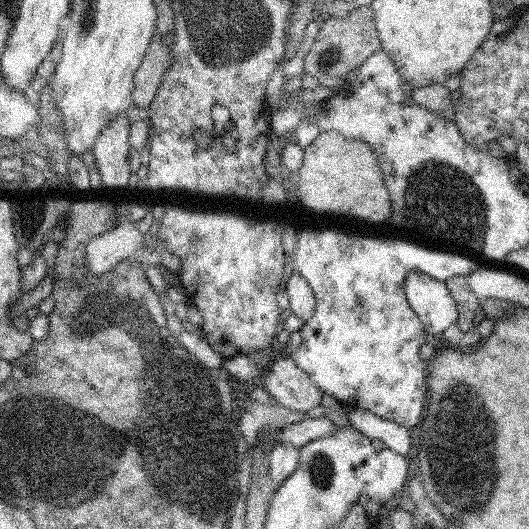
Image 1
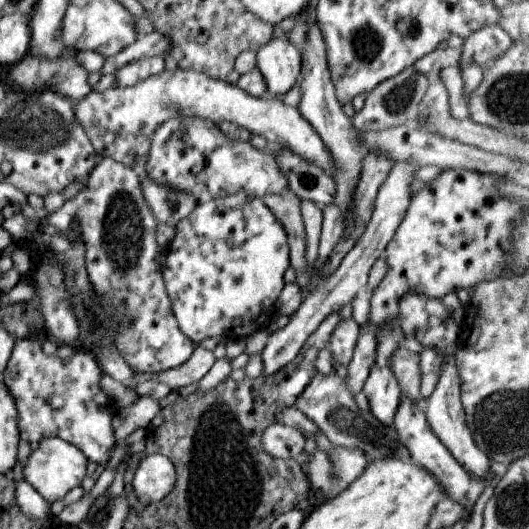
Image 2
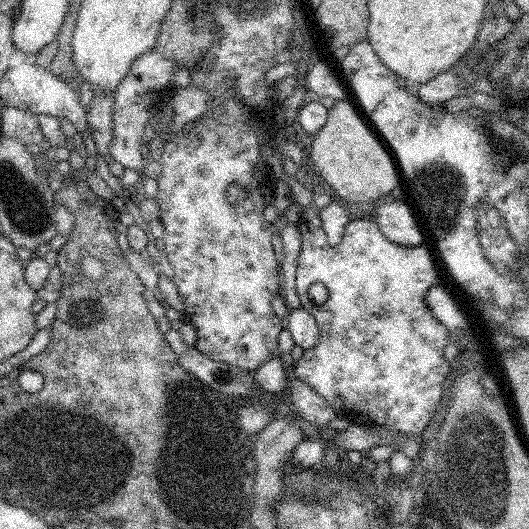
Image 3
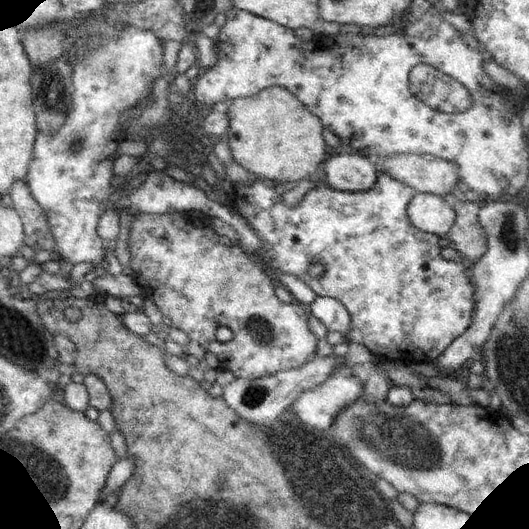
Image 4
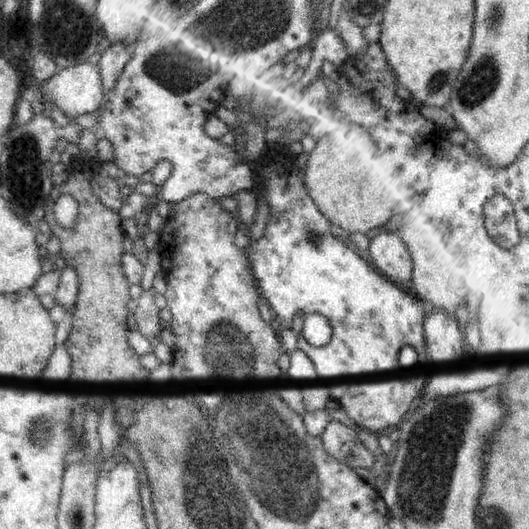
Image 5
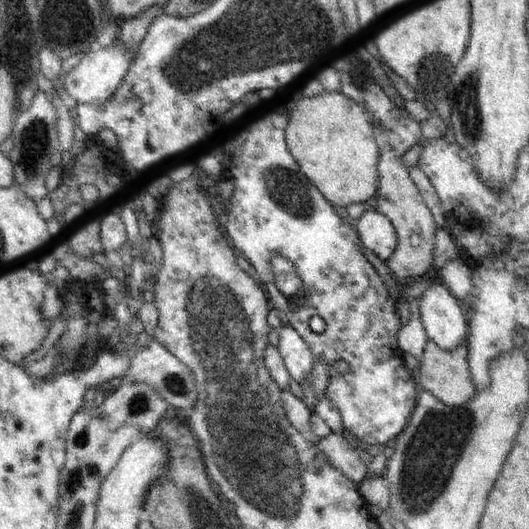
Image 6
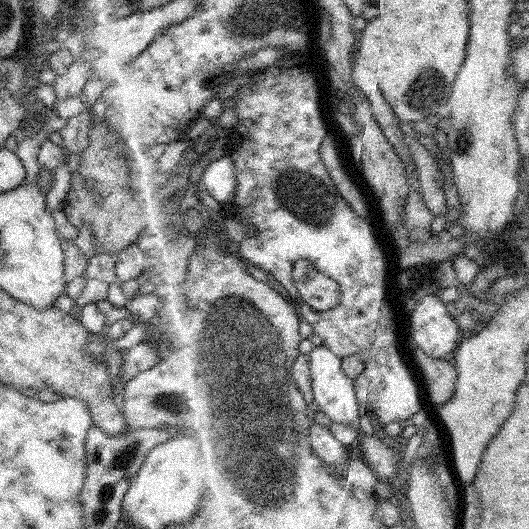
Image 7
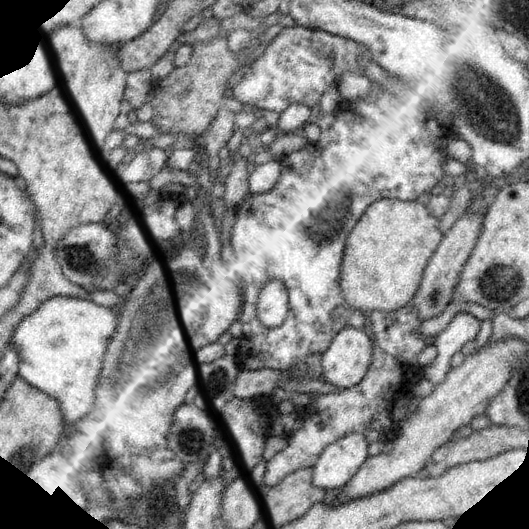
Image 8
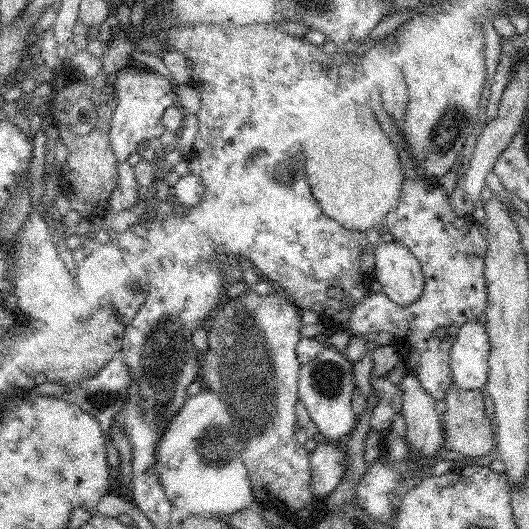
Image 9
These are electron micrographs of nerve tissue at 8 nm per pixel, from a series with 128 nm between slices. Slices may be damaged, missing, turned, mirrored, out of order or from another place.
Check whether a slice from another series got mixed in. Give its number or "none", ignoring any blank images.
2

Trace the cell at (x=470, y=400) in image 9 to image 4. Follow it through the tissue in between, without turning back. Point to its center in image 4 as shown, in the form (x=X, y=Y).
(x=468, y=235)

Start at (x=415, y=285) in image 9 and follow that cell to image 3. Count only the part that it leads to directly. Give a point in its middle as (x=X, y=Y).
(x=401, y=223)

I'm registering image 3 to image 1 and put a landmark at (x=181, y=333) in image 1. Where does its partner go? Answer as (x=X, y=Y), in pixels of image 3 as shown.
(x=186, y=344)

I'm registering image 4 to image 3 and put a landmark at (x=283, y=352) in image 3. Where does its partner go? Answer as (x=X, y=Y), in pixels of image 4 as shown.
(x=323, y=336)

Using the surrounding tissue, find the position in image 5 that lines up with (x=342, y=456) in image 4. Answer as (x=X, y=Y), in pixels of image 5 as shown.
(x=229, y=455)

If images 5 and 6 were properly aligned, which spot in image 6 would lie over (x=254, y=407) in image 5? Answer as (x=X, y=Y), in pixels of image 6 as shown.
(x=243, y=415)

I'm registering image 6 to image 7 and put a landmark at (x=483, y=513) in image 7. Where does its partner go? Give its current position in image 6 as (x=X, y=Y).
(x=499, y=523)

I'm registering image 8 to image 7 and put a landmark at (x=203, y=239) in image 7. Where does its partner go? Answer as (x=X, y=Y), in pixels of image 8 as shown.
(x=215, y=210)

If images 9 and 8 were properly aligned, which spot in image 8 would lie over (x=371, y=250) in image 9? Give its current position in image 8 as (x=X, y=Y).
(x=336, y=329)

